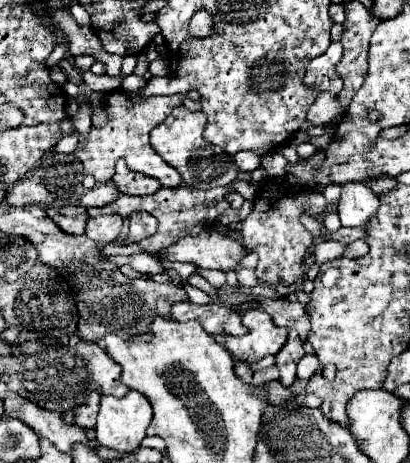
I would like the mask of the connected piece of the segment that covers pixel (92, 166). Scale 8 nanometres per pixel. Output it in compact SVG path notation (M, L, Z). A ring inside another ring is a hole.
M111 91L107 95L107 125L103 129L91 129L87 139L79 137L79 145L75 149L75 157L83 163L85 173L93 175L97 183L109 183L113 177L113 165L119 157L123 157L129 165L131 171L155 177L161 187L175 189L181 185L181 177L177 169L167 165L151 147L149 143L149 131L157 127L175 105L181 105L181 95L171 95L171 97L149 97L139 103L129 103L127 95L123 91Z

